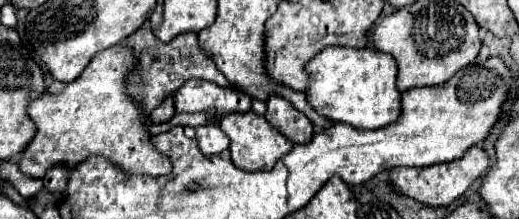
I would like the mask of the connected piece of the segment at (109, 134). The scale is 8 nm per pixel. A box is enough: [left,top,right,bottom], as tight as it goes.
[19,44,171,180]

